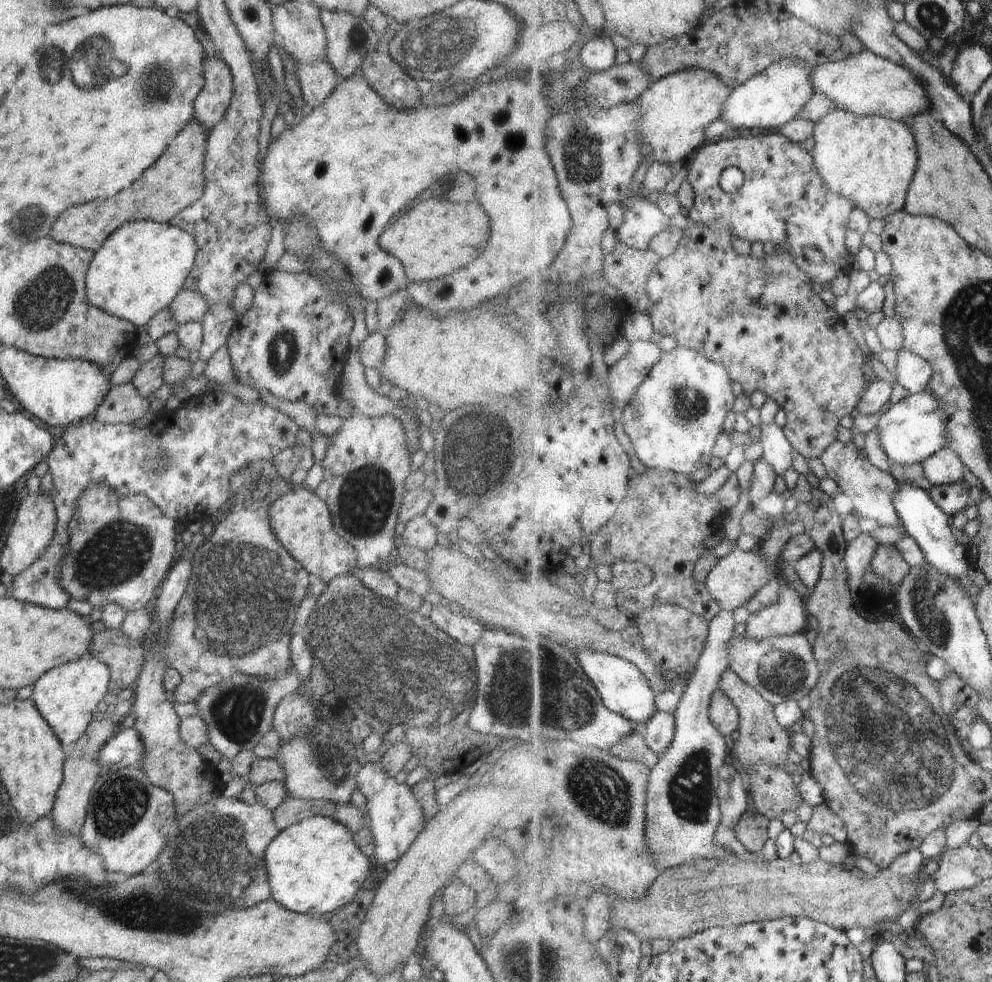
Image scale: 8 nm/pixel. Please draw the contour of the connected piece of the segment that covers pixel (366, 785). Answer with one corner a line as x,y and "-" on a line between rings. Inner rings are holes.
381,761
361,765
356,775
357,788
367,800
368,826
375,838
375,857
382,862
392,862
390,867
410,848
418,833
427,823
413,790
406,783
398,784
381,767

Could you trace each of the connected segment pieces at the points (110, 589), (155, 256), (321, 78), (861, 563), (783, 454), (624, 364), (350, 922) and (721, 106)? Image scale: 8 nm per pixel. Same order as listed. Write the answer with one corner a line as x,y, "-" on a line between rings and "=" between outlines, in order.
102,482
89,486
79,496
75,516
73,517
71,526
69,525
71,538
69,539
68,556
67,560
63,562
59,572
61,587
69,594
70,598
86,600
86,602
90,602
94,607
99,606
102,608
106,603
113,602
119,604
126,613
150,607
158,593
160,582
164,580
176,556
176,548
174,546
176,546
178,535
174,532
174,526
175,522
169,516
166,516
147,496
144,496
144,494
135,494
131,497
121,498
115,494
115,490
104,485
=
146,219
128,222
94,252
85,276
88,302
98,311
106,311
137,327
145,326
183,288
195,261
196,249
192,235
171,224
=
319,61
311,65
299,63
297,77
307,112
319,107
339,81
337,73
328,61
=
862,533
860,538
851,542
847,549
847,567
849,568
854,595
857,590
864,589
864,574
872,567
873,560
879,551
878,540
869,533
=
762,423
763,438
762,446
764,448
764,458
768,459
783,478
786,478
786,470
793,466
794,451
792,442
787,437
785,427
772,423
=
636,340
630,344
626,358
622,358
610,374
614,398
618,404
630,402
630,398
644,384
650,371
662,360
667,350
652,340
=
368,886
358,891
358,894
335,913
328,915
328,922
335,930
335,945
330,949
328,961
342,964
358,959
356,941
359,928
365,919
368,907
371,905
374,892
=
690,67
666,77
658,78
640,101
643,102
644,126
643,144
649,143
654,150
651,161
674,164
687,162
704,144
708,143
708,128
722,118
727,102
735,92
730,85
716,72
710,69

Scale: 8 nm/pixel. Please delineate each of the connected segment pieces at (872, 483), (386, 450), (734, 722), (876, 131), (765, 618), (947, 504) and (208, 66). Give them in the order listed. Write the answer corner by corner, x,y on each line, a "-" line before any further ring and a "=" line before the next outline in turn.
835,442
821,458
828,474
837,480
843,488
844,494
855,502
855,511
866,518
876,520
880,526
895,526
903,528
903,520
895,505
896,493
901,484
890,472
881,470
872,464
866,454
856,446
856,442
=
356,412
344,420
337,434
329,437
327,455
322,462
325,475
314,491
330,509
334,530
356,549
360,567
387,567
392,563
396,534
394,528
399,521
399,510
407,491
405,480
411,473
411,456
412,452
407,446
407,432
394,412
377,417
=
718,689
711,704
711,719
722,734
733,740
741,727
741,712
722,689
=
836,106
826,118
815,124
814,138
816,144
812,153
817,167
833,191
851,198
858,207
866,210
872,219
886,220
894,213
906,210
911,186
921,167
921,146
914,128
908,122
885,116
865,117
=
779,573
778,578
781,580
780,598
776,604
750,614
746,622
749,637
762,640
807,630
810,615
807,603
790,578
783,573
=
964,479
951,485
932,485
928,489
935,503
951,518
972,504
972,488
=
220,56
205,59
205,83
195,100
194,118
205,126
207,132
223,119
233,95
233,76

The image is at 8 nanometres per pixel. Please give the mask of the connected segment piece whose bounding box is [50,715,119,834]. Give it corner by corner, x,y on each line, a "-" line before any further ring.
96,715
84,734
69,745
63,746
65,759
63,762
63,779
54,797
51,817
57,827
67,833
78,833
81,831
87,813
89,796
96,784
96,779
102,772
101,764
97,761
102,746
114,736
119,729
107,716

